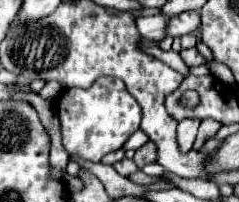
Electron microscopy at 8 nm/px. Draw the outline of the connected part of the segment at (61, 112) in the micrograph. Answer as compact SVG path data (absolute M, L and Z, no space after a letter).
M100 77L90 89L64 89L56 101L56 113L64 149L70 155L96 163L106 153L120 149L124 141L140 129L140 105L128 95L124 83L114 77Z

